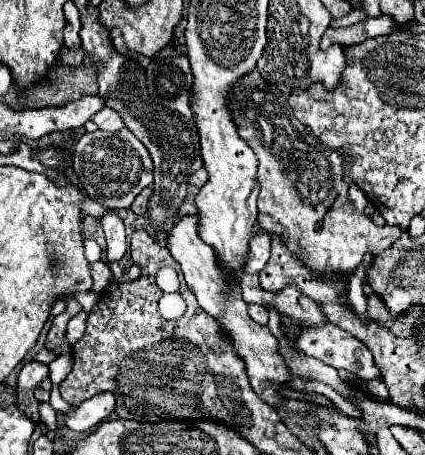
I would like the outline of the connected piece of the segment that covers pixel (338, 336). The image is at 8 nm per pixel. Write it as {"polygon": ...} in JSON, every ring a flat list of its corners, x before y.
{"polygon":[[326,323,324,327,302,327,296,341,294,341,294,347,298,351,306,353,308,357,320,359,322,363,326,363,326,365,330,365,334,369,346,369,346,371,354,373,362,381,382,379,382,373,374,365,374,359,372,359,372,353,368,351,368,347,364,343,360,343,356,337,352,337,350,333,346,333,340,327,332,325,332,323]]}

